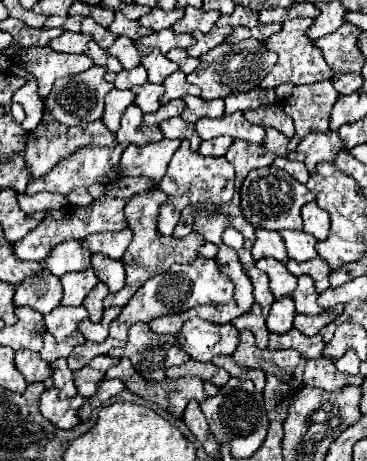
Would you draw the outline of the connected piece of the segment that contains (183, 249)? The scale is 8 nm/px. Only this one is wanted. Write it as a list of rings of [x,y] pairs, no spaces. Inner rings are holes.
[[[150,189],[150,191],[142,191],[142,193],[136,193],[128,199],[126,207],[124,207],[124,215],[126,215],[126,223],[128,223],[128,229],[134,233],[132,237],[132,243],[128,245],[122,261],[124,261],[124,267],[126,267],[126,285],[120,289],[120,293],[114,293],[114,295],[108,295],[104,299],[104,307],[112,307],[112,305],[118,305],[118,307],[124,307],[130,297],[152,277],[156,277],[158,273],[162,271],[168,271],[174,263],[194,263],[200,255],[198,255],[198,249],[202,245],[206,245],[206,239],[200,235],[200,233],[190,233],[186,235],[184,239],[174,239],[174,237],[164,237],[156,231],[156,215],[158,215],[158,207],[160,203],[166,201],[166,195],[160,191],[160,189]]]

